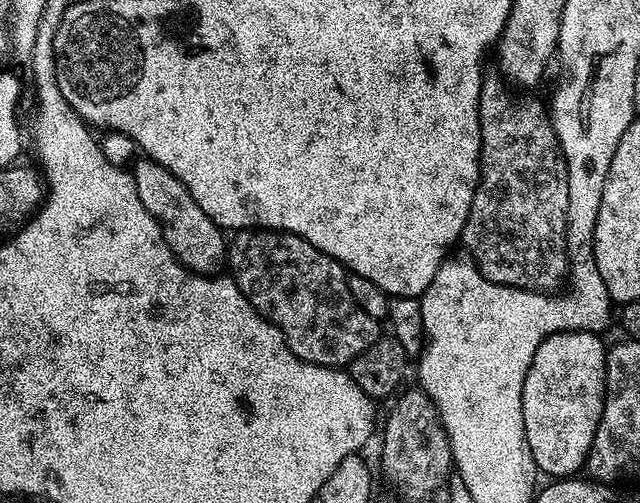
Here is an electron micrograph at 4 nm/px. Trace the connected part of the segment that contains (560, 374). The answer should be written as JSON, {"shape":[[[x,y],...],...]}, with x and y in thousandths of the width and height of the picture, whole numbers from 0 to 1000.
{"shape":[[[917,654],[883,656],[873,664],[863,664],[863,680],[850,674],[850,807],[913,807],[913,815],[894,815],[894,823],[881,823],[881,815],[869,815],[869,839],[831,839],[838,823],[838,807],[844,807],[844,759],[831,751],[831,744],[822,740],[822,763],[816,771],[816,835],[819,837],[819,865],[825,877],[825,895],[831,913],[838,917],[838,932],[845,944],[856,946],[894,946],[900,932],[914,924],[919,893],[925,889],[928,859],[938,841],[938,821],[944,809],[944,716],[947,688],[942,688],[925,664],[917,664]]]}

